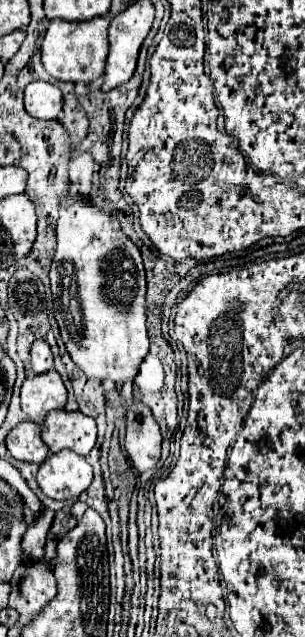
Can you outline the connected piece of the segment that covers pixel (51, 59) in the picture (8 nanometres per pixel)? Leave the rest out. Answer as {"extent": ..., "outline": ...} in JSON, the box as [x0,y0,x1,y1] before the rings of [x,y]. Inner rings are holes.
{"extent":[42,16,110,84],"outline":[[[106,16],[92,18],[86,22],[64,22],[64,20],[52,20],[46,36],[42,40],[42,64],[50,76],[56,80],[68,80],[68,82],[84,82],[90,84],[104,76],[104,66],[110,50],[108,42],[108,24],[110,20]]]}

